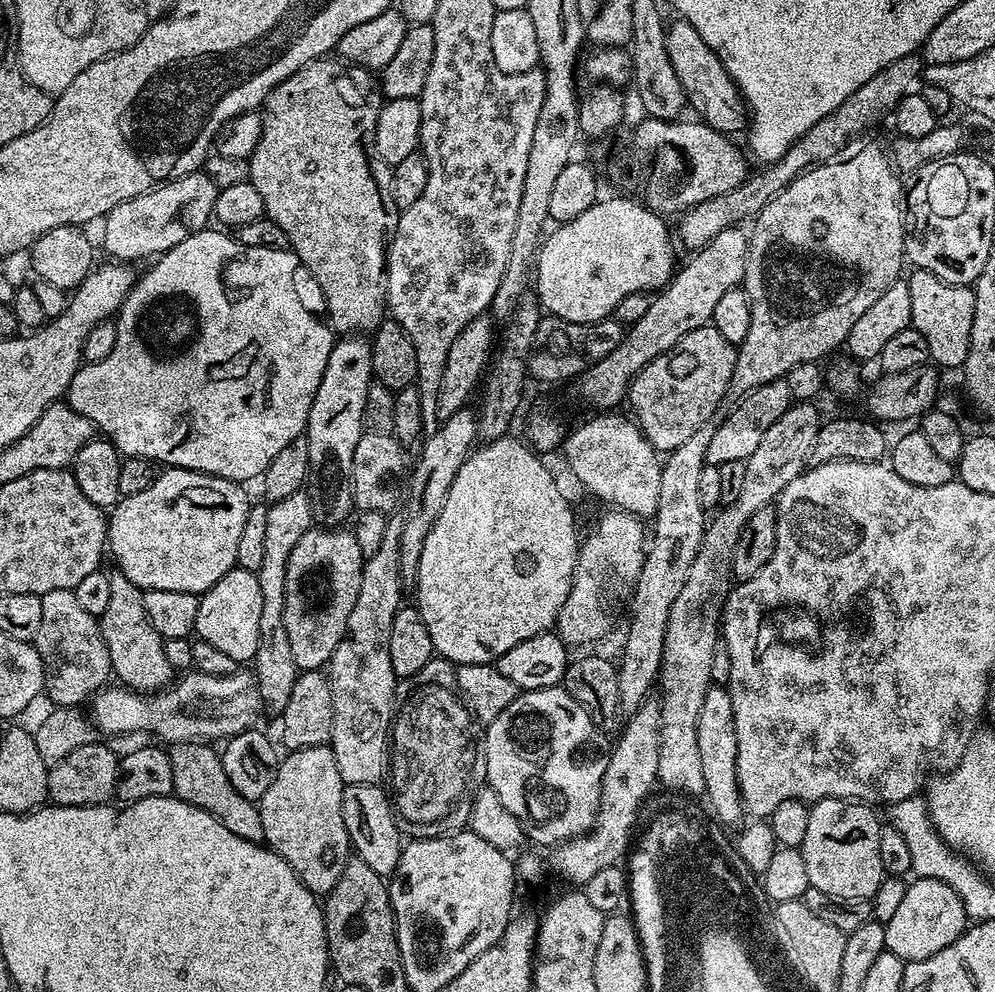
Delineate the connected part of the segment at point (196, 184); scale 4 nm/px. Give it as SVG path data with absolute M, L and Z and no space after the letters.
M197 170L179 176L176 180L165 180L164 183L149 188L138 198L130 198L126 202L114 206L114 210L110 210L102 220L105 250L116 262L137 262L136 260L142 259L143 256L156 258L162 252L169 252L171 248L178 246L178 242L186 242L186 238L190 238L195 232L205 231L209 227L210 221L213 219L212 211L217 191L217 185L207 173L204 170Z

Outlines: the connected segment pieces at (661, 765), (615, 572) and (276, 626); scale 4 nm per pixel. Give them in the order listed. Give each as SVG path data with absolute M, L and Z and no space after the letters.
M796 402L792 407L786 410L786 414L782 414L782 418L778 418L778 422L774 422L774 426L770 426L770 430L766 430L766 435L762 437L762 443L758 445L758 450L754 450L754 454L750 454L750 458L746 461L746 482L742 485L742 491L739 492L738 498L734 498L734 502L723 505L715 513L716 517L707 521L704 537L702 538L702 546L698 550L698 554L694 558L694 566L690 566L690 574L686 578L686 586L682 586L682 592L678 594L678 598L674 599L674 604L670 606L670 614L665 628L664 652L661 655L661 666L658 679L658 703L660 706L660 749L658 750L658 774L657 781L661 785L665 784L672 792L685 792L688 796L704 796L704 779L702 778L702 761L698 750L698 714L702 714L702 702L706 702L706 694L709 688L713 687L712 683L712 667L714 666L714 654L718 647L718 625L722 620L722 601L726 596L726 587L724 588L724 576L726 580L726 562L731 561L732 548L738 542L740 537L740 529L746 526L746 522L750 522L750 517L758 510L762 510L762 506L772 504L776 497L782 494L782 490L786 490L786 486L790 486L790 482L794 482L794 478L798 478L801 472L805 471L808 463L808 455L814 446L814 438L818 438L818 430L822 423L822 415L815 408L816 404L812 402Z
M610 511L593 526L592 533L585 540L583 537L579 545L570 594L566 594L566 602L554 625L560 639L569 646L592 646L614 628L620 603L623 605L631 597L643 568L646 555L645 521L634 513Z
M301 490L290 494L290 498L274 500L268 504L266 535L262 537L262 566L258 573L262 586L262 619L258 625L254 675L256 686L260 689L261 705L276 712L275 714L283 713L286 702L290 702L290 690L294 690L298 675L294 654L290 654L290 638L286 638L284 621L286 562L290 562L290 554L294 554L294 546L298 546L302 534L306 534L313 526L312 507L307 491Z

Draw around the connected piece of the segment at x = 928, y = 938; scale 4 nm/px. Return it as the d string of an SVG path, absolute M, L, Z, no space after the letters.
M925 876L913 881L908 884L898 910L892 915L890 922L884 925L887 951L898 954L898 958L906 962L930 958L930 954L946 950L946 946L958 939L970 924L962 898L958 898L958 894L949 884Z

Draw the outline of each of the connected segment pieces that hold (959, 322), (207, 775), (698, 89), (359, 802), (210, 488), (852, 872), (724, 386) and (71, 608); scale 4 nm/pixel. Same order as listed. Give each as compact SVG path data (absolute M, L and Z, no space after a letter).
M923 270L913 273L913 276L907 277L912 327L918 330L918 334L922 334L922 338L926 338L929 361L941 369L963 369L966 354L970 350L970 330L974 326L975 291L963 284L946 282Z
M198 740L171 745L168 757L170 770L174 770L172 790L176 799L206 810L206 814L218 818L218 822L222 822L222 826L226 826L230 834L238 834L238 838L246 838L255 844L261 843L264 840L264 831L259 807L253 801L242 798L238 790L234 790L230 778L226 778L220 752L212 748L215 747L211 743Z
M676 18L667 25L664 38L666 40L666 54L670 54L670 63L674 66L674 74L678 74L678 82L682 82L682 90L688 99L687 107L697 112L703 123L709 124L714 130L725 134L732 132L743 133L750 123L748 105L744 96L736 88L730 78L726 66L718 58L718 54L690 26L690 22Z
M345 784L342 794L342 818L348 831L351 851L370 870L388 878L395 872L402 847L402 833L389 793L377 784Z
M169 467L156 477L154 486L142 494L125 496L111 509L108 521L108 548L116 559L115 567L141 590L182 590L203 594L218 578L236 567L238 537L246 523L250 499L241 485L221 476L191 472L185 468Z
M826 798L815 801L809 807L810 826L806 829L806 838L800 843L802 862L806 862L808 887L822 890L834 898L862 898L871 900L886 875L882 866L882 854L878 854L878 842L882 820L875 816L873 809L863 802Z
M705 326L686 334L678 346L658 354L654 362L642 369L628 387L627 403L632 403L631 415L657 453L667 454L682 446L722 402L728 389L730 374L734 374L736 348L718 330Z
M73 589L50 590L40 601L42 623L34 643L44 667L44 692L61 709L75 709L76 704L89 701L109 683L110 650L102 638L99 619L79 604Z

